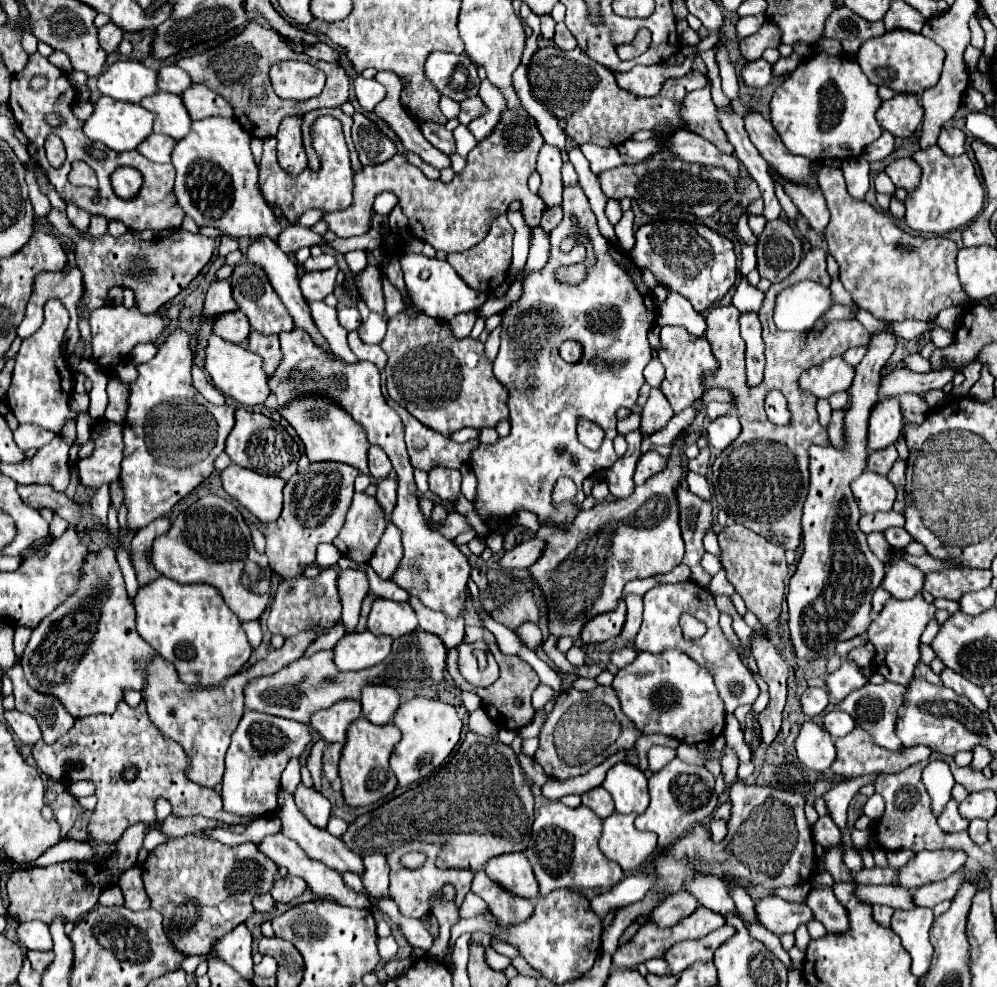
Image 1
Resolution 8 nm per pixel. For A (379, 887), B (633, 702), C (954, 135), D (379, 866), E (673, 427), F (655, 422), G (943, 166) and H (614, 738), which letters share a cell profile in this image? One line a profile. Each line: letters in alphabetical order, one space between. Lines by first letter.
A D
B
C
E
F
G
H

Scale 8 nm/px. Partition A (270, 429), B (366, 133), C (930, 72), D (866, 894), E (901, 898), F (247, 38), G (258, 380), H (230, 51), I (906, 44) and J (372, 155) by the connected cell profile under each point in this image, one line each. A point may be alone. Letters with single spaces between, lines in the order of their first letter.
A
B J
C I
D E
F H
G

